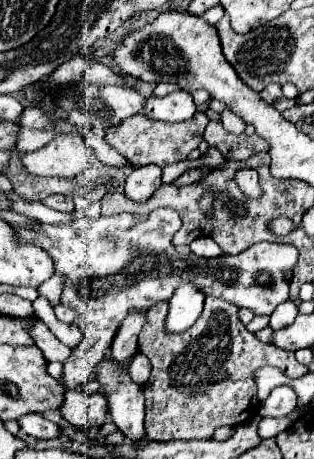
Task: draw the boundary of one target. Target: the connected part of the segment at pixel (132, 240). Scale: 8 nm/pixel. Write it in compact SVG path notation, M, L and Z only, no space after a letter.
M156 209L146 221L136 221L134 215L122 213L112 217L98 217L94 221L88 219L74 219L70 223L56 223L56 225L30 225L30 227L18 227L16 239L20 243L32 243L36 247L42 247L54 261L54 273L64 277L64 289L60 303L76 311L74 325L82 331L82 341L76 349L72 349L72 355L62 363L62 385L66 389L82 387L88 381L94 381L98 375L98 365L106 357L112 339L126 319L130 309L146 311L154 307L158 301L168 301L182 281L194 281L200 289L204 289L206 295L220 297L240 309L250 309L254 315L272 315L274 309L288 299L288 283L284 279L284 271L294 269L298 261L298 251L292 245L280 245L280 243L260 243L252 245L252 249L246 249L244 253L232 257L216 257L216 259L202 259L196 255L184 255L176 253L172 245L172 237L176 233L178 225L178 213L174 209Z

